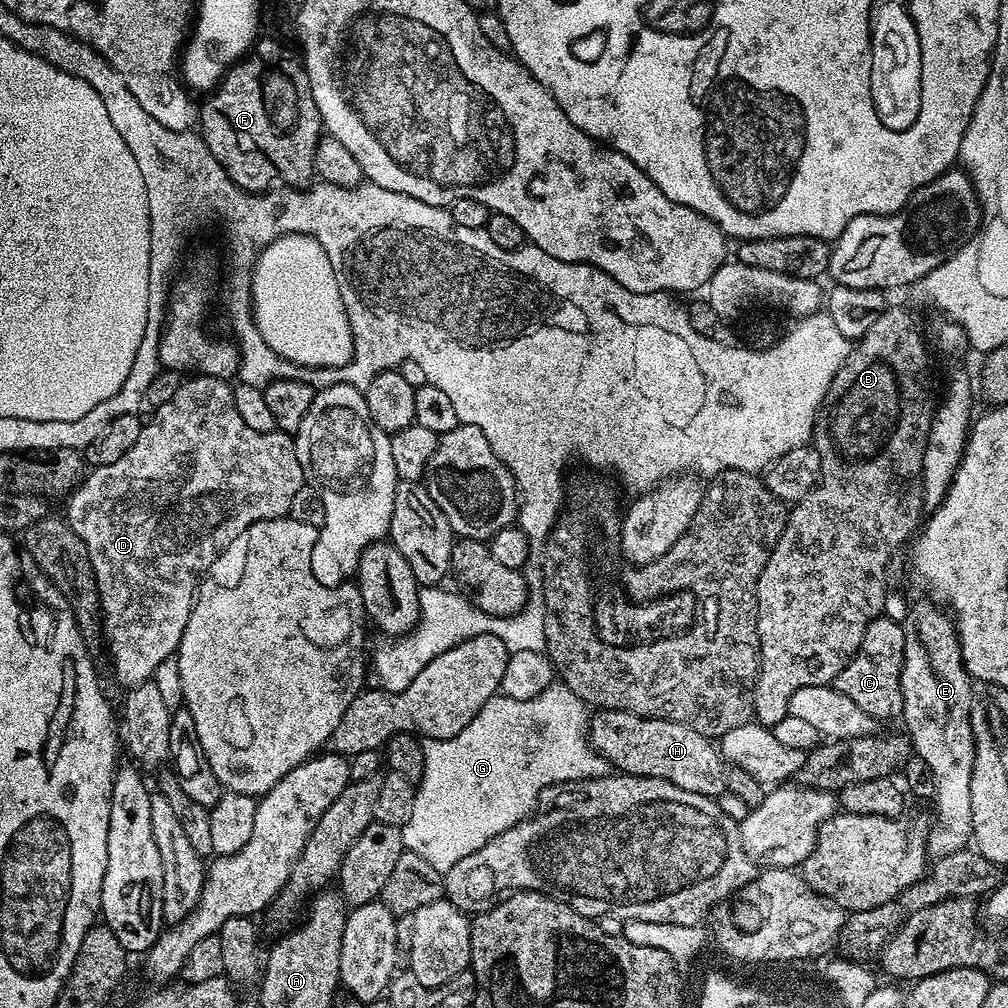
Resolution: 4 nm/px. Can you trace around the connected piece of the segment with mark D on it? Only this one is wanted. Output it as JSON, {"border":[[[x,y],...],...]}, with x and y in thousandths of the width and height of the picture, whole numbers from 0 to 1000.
{"border":[[[191,372],[155,410],[151,418],[144,420],[137,434],[137,438],[125,447],[117,458],[109,461],[97,461],[84,471],[75,481],[70,492],[66,493],[67,509],[65,515],[68,522],[85,538],[85,546],[89,550],[91,564],[95,570],[95,584],[99,590],[99,606],[101,608],[101,631],[107,634],[107,643],[111,646],[111,667],[115,675],[122,681],[139,678],[150,672],[155,662],[168,654],[178,644],[179,634],[185,625],[185,617],[188,617],[190,600],[196,590],[196,584],[203,574],[202,566],[217,554],[218,550],[227,544],[237,533],[245,529],[246,523],[257,516],[277,516],[286,512],[288,498],[292,490],[304,479],[303,470],[297,460],[294,441],[287,430],[277,427],[272,429],[257,429],[248,427],[244,419],[236,411],[236,403],[232,403],[231,382],[224,377],[211,373]]]}

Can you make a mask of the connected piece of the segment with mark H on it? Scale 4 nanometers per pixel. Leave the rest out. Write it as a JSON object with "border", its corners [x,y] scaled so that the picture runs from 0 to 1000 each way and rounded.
{"border":[[[596,701],[591,707],[583,719],[583,733],[608,763],[624,770],[656,770],[677,784],[707,792],[719,785],[719,755],[711,739],[692,724],[658,709],[634,710],[605,701]]]}

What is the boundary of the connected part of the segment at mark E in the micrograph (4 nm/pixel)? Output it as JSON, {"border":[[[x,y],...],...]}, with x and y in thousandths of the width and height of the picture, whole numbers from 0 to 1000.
{"border":[[[919,597],[908,599],[898,614],[897,632],[899,645],[895,667],[896,721],[903,730],[908,749],[918,753],[928,770],[926,790],[931,810],[931,821],[921,827],[920,841],[926,852],[933,852],[959,840],[963,834],[962,772],[964,772],[967,740],[963,724],[963,703],[968,697],[966,677],[953,653],[951,628],[945,614],[931,603]]]}

